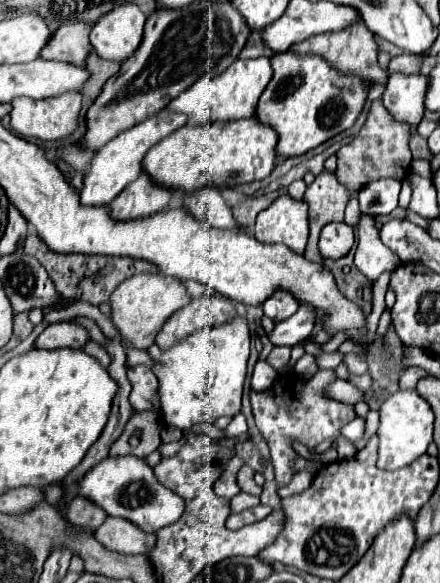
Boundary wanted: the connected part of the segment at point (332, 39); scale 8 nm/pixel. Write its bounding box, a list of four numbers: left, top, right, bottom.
[291,22,388,85]

